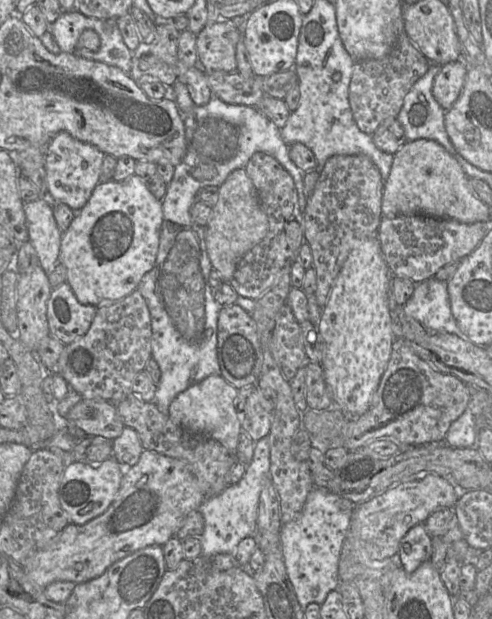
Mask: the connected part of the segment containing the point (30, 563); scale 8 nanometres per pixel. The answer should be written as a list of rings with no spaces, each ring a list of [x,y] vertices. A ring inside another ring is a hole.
[[[143,450],[139,461],[123,470],[120,489],[109,508],[84,525],[69,523],[43,550],[27,560],[23,567],[33,584],[45,588],[56,581],[87,582],[102,575],[113,563],[151,545],[163,546],[175,537],[185,518],[205,501],[198,482],[187,464],[151,450]]]

